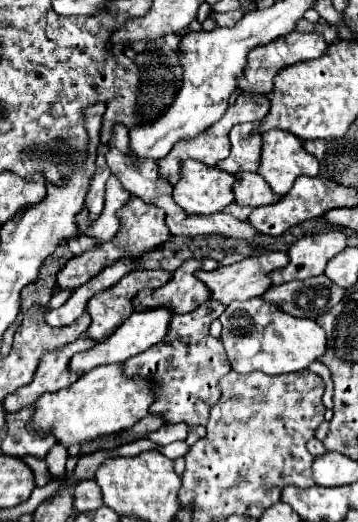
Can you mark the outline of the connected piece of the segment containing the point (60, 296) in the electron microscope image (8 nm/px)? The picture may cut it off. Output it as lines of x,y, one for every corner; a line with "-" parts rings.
57,288
57,290
53,292
53,296
51,296
51,300
48,303
48,308
45,308
45,310
49,311
57,309
59,306
63,306
71,294
73,294
71,290
61,290
61,288

